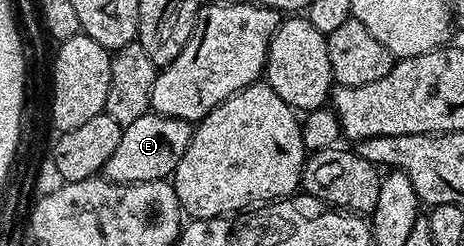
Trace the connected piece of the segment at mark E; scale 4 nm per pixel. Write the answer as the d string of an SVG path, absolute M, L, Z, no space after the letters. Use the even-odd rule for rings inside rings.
M145 113L136 123L125 126L120 139L120 147L116 147L116 155L108 159L105 174L119 183L131 181L161 181L169 178L192 136L192 125L189 120L164 113Z

